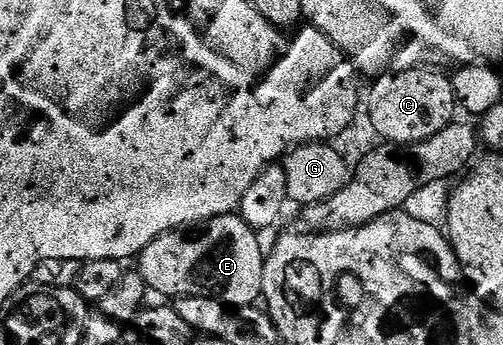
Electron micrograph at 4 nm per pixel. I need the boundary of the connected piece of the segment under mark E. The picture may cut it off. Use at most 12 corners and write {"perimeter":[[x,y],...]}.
{"perimeter":[[239,214],[155,238],[158,297],[262,299],[266,253]]}

